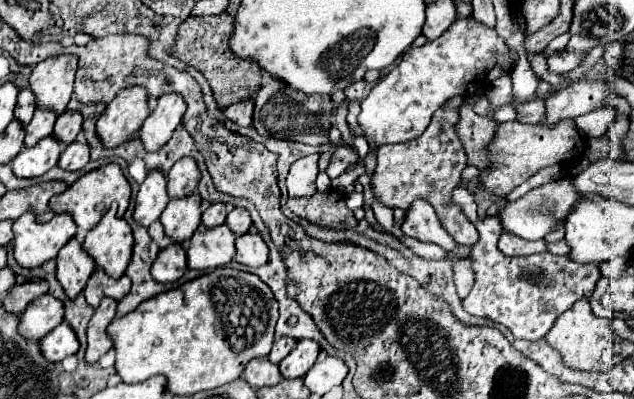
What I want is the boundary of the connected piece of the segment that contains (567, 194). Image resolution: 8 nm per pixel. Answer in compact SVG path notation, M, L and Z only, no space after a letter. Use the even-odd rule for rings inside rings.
M553 180L547 182L539 188L529 190L525 196L521 196L515 202L509 202L501 212L499 218L503 222L503 228L511 234L517 234L525 240L539 240L543 238L547 232L551 232L555 228L555 222L565 220L565 214L569 214L573 202L579 198L579 192L573 188L571 180Z

